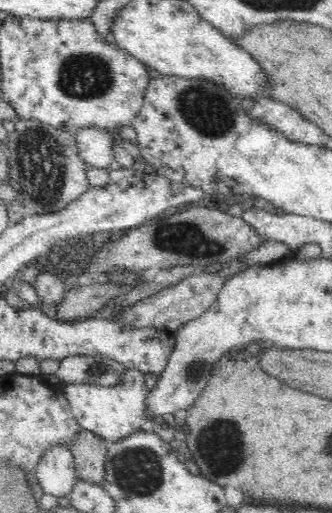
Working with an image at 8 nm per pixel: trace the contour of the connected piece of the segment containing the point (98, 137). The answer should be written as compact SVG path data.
M88 126L88 128L80 128L74 136L80 157L87 166L107 170L115 166L113 144L114 138L117 137L116 133Z

